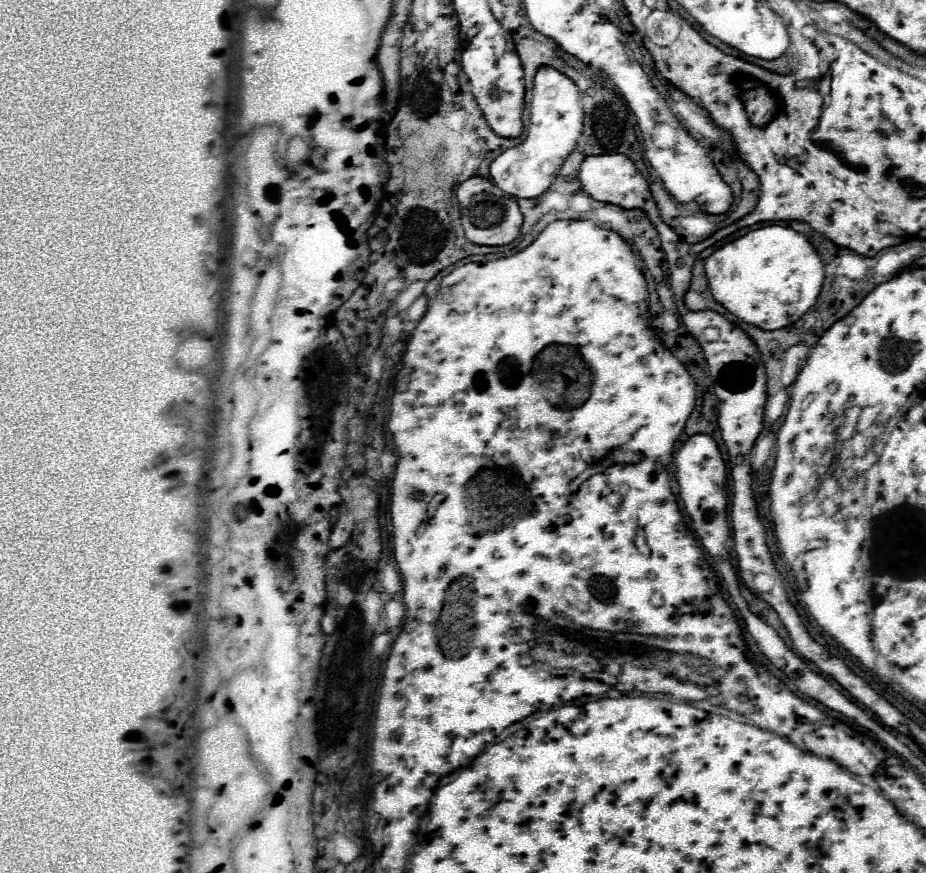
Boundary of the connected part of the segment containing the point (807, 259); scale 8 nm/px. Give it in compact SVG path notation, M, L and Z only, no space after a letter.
M782 225L760 227L756 231L750 231L750 233L742 235L742 237L738 237L738 239L734 239L732 243L726 243L724 247L716 249L706 259L704 267L706 267L708 287L712 291L712 297L718 303L722 303L732 315L742 319L744 323L750 323L754 327L768 329L768 331L782 329L782 327L788 327L788 325L796 323L816 303L816 299L818 299L816 303L817 310L818 301L822 299L822 295L826 291L830 291L836 277L846 277L846 279L852 279L852 281L872 277L871 270L876 266L877 257L883 254L883 252L879 252L874 257L864 257L847 248L840 247L840 249L842 249L842 255L836 261L824 263L822 257L820 257L820 251L802 233L798 233L798 231L790 229L790 227L782 227Z

